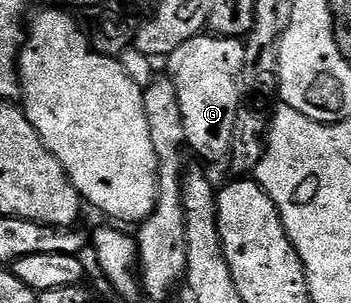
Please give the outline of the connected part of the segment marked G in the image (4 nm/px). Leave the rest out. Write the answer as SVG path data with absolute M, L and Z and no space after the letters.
M195 34L191 40L185 40L171 51L168 63L170 81L176 86L176 95L180 98L180 114L184 118L187 149L193 155L195 152L202 160L225 161L230 155L236 130L236 114L244 100L242 71L246 69L246 44L241 39L233 40L227 36Z

